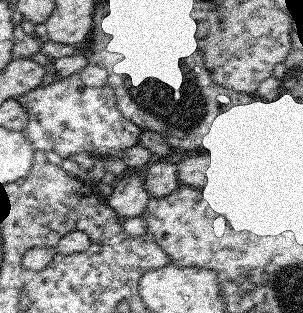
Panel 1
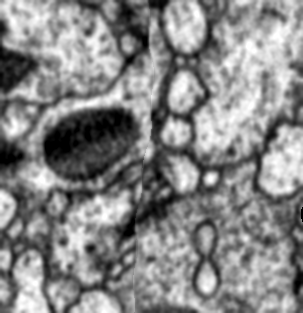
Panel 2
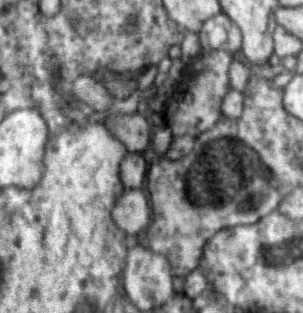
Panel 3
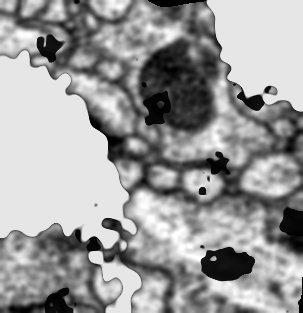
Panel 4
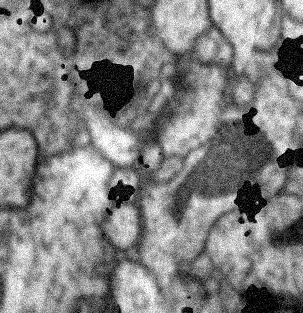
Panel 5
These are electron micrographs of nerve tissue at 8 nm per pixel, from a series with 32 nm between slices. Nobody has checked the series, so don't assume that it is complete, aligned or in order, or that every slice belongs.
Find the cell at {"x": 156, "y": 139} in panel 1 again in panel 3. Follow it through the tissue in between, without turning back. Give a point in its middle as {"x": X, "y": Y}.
{"x": 181, "y": 146}

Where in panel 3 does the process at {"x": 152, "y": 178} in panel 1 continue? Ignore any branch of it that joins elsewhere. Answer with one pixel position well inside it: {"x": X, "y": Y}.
{"x": 133, "y": 171}

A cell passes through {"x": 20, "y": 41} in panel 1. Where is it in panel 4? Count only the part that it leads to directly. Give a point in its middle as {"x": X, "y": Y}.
{"x": 57, "y": 11}

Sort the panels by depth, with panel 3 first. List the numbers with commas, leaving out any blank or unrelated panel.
3, 4, 5, 2, 1

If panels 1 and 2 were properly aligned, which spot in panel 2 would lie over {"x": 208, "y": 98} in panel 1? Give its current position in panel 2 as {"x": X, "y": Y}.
{"x": 116, "y": 104}

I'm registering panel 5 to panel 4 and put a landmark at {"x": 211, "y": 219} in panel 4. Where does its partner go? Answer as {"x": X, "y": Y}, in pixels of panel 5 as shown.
{"x": 88, "y": 239}

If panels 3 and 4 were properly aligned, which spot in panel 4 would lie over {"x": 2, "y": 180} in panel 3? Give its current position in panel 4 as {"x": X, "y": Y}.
{"x": 158, "y": 308}

